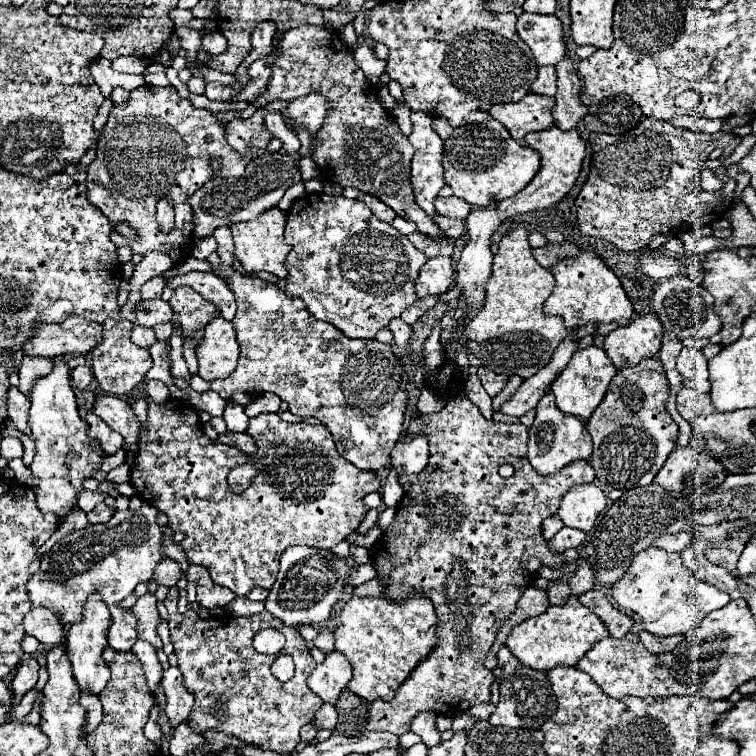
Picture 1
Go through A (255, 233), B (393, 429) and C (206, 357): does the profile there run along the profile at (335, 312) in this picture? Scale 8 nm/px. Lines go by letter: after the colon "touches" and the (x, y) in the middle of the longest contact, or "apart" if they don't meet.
A: touches (287, 243)
B: touches (325, 320)
C: apart

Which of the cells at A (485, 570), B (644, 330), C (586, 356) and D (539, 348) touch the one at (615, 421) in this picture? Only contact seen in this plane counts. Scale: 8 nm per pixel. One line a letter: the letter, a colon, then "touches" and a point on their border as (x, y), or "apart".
A: touches (592, 468)
B: touches (637, 362)
C: touches (603, 398)
D: apart

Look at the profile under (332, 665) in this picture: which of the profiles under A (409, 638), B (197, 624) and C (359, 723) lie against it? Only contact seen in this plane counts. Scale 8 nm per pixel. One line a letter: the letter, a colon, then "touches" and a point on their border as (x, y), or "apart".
A: touches (348, 662)
B: touches (310, 688)
C: touches (338, 696)

